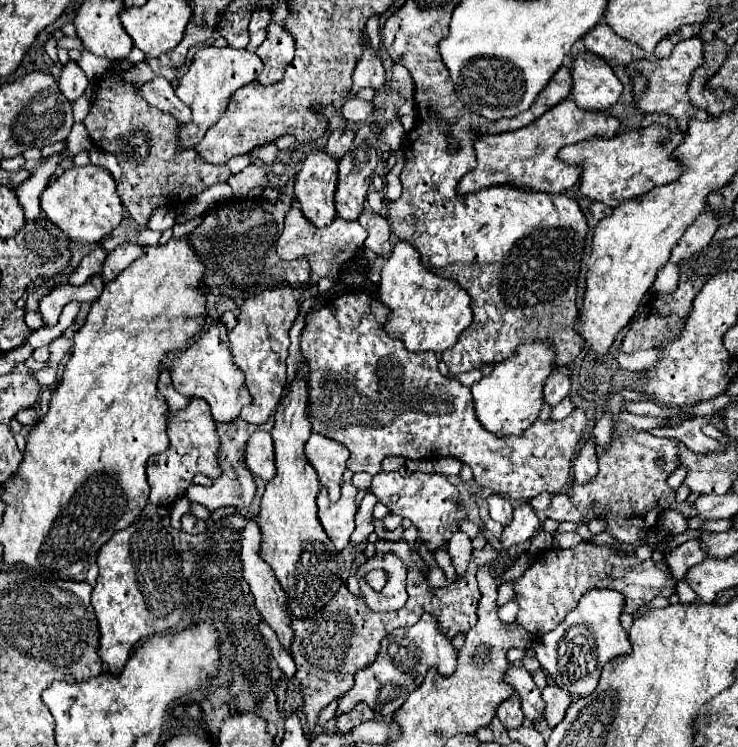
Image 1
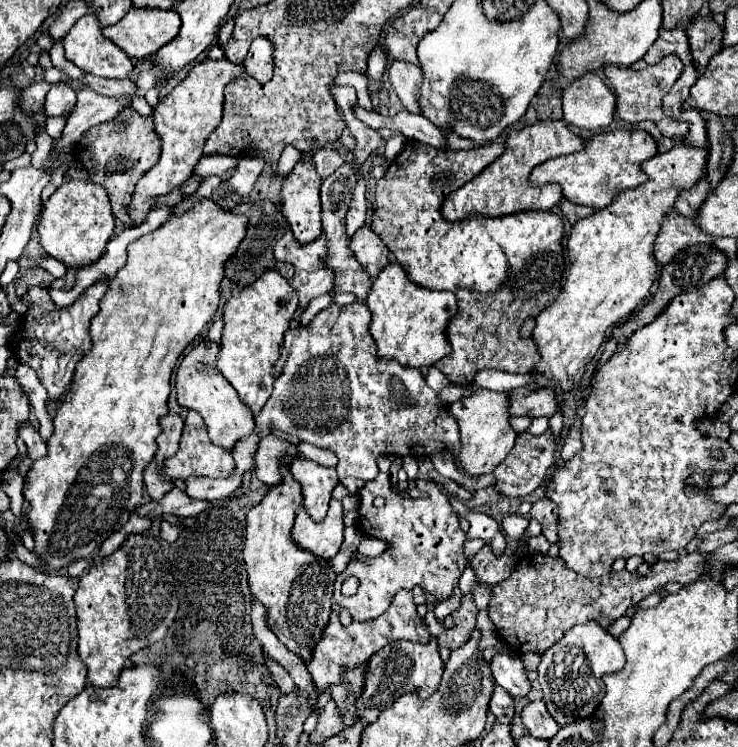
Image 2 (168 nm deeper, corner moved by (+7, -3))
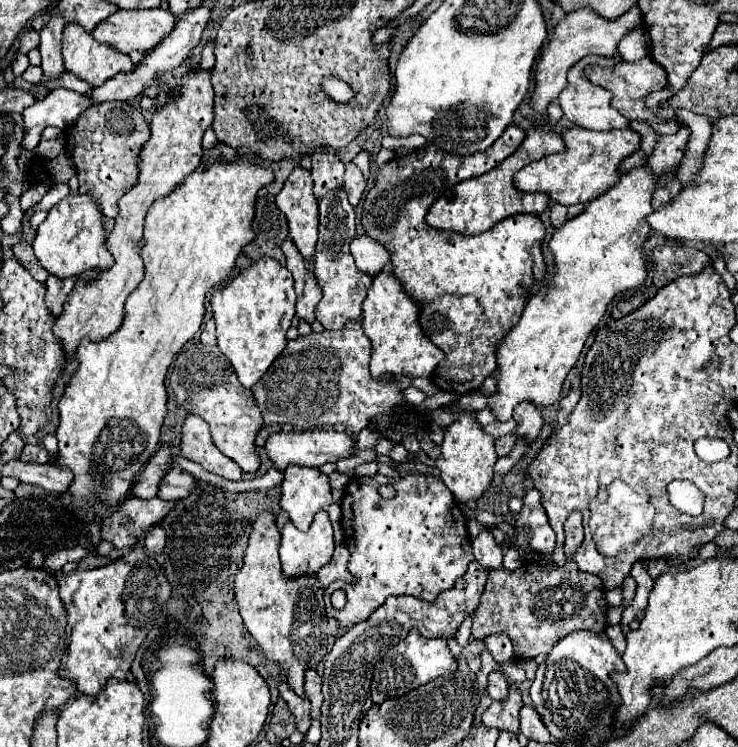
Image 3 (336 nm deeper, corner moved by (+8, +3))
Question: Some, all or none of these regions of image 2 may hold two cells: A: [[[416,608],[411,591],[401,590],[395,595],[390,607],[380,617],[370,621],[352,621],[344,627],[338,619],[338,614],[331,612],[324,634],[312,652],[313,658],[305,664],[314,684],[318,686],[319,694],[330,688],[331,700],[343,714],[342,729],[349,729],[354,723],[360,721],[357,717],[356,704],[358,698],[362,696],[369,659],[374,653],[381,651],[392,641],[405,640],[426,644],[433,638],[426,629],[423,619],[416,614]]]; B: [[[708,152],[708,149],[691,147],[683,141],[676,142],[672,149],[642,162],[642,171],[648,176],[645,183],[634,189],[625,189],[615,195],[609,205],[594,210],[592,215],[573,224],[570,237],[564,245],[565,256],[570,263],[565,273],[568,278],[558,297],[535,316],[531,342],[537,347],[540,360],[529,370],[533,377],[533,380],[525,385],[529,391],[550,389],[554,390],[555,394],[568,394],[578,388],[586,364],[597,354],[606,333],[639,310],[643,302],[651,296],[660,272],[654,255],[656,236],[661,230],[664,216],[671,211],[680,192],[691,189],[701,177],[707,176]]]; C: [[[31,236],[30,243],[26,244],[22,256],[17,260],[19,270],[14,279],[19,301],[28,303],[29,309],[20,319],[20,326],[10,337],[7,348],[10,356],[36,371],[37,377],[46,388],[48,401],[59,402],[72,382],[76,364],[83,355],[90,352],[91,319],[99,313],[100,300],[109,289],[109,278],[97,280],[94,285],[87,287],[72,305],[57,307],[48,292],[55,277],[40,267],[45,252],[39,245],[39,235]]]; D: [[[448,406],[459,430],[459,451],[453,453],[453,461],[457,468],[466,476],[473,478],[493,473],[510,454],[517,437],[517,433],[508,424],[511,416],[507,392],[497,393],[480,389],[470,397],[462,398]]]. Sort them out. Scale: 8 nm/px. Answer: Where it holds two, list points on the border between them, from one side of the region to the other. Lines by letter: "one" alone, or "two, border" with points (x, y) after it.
A: two, border (368, 662), (362, 662), (355, 667), (345, 667), (341, 671), (339, 681), (328, 687)
B: one
C: two, border (49, 288), (41, 285), (32, 286), (20, 298)
D: one

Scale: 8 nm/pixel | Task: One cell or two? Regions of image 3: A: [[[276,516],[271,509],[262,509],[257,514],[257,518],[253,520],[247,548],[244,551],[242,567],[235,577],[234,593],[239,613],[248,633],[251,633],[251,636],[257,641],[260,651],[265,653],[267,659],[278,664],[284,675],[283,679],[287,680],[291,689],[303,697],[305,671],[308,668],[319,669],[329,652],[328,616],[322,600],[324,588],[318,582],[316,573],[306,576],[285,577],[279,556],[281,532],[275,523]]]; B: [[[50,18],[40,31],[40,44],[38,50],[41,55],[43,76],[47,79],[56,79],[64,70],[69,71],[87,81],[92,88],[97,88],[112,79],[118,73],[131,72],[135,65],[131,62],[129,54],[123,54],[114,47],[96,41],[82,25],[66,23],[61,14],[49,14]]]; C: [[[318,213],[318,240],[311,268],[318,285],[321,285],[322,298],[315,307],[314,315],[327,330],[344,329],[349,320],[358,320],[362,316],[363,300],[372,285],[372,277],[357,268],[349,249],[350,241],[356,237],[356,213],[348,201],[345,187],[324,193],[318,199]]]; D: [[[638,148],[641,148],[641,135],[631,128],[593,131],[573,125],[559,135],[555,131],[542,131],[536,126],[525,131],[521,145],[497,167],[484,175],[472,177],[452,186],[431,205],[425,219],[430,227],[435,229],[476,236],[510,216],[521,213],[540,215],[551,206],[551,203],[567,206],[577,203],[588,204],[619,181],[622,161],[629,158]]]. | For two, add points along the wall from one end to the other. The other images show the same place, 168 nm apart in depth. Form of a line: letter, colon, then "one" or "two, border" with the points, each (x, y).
A: one
B: two, border (66, 23), (62, 30), (61, 39), (61, 56), (64, 69)
C: one
D: two, border (562, 135), (563, 149), (525, 164), (513, 177), (518, 189), (542, 191), (551, 202)

